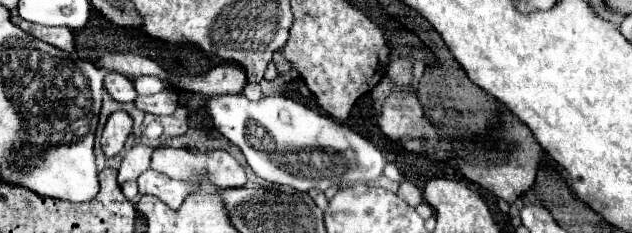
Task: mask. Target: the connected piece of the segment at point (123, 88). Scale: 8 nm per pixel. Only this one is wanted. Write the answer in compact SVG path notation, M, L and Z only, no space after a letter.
M114 71L104 77L104 87L110 93L110 97L116 99L116 101L120 101L120 103L134 101L136 95L138 95L136 89L134 89L134 85L132 85L132 81L126 79L120 73L114 73Z

